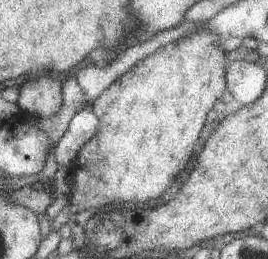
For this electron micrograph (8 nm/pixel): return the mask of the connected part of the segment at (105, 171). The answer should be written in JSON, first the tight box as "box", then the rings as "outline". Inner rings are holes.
{"box":[70,30,228,211],"outline":[[[206,30],[174,40],[134,66],[95,100],[93,108],[102,122],[100,132],[82,149],[70,170],[75,180],[70,202],[76,204],[79,211],[118,208],[124,202],[150,202],[164,196],[172,188],[174,180],[186,170],[194,156],[194,146],[207,122],[208,112],[214,102],[225,94],[224,64],[228,64],[228,58],[219,40],[216,32]]]}

